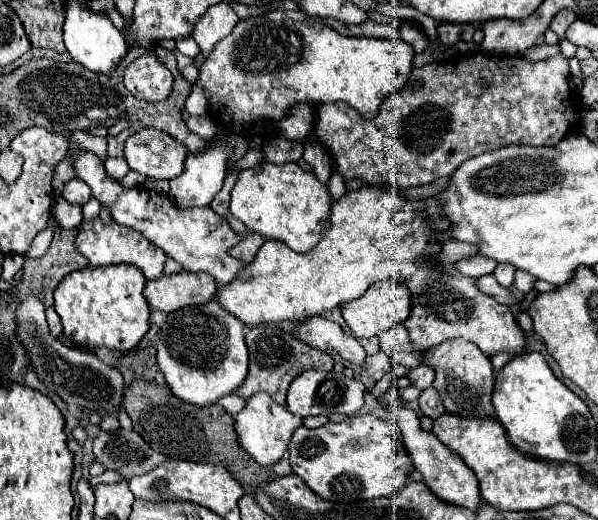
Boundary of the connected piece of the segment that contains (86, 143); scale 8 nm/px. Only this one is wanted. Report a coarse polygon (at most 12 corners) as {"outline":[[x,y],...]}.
{"outline":[[88,131],[72,133],[72,139],[86,151],[106,159],[106,137]]}

